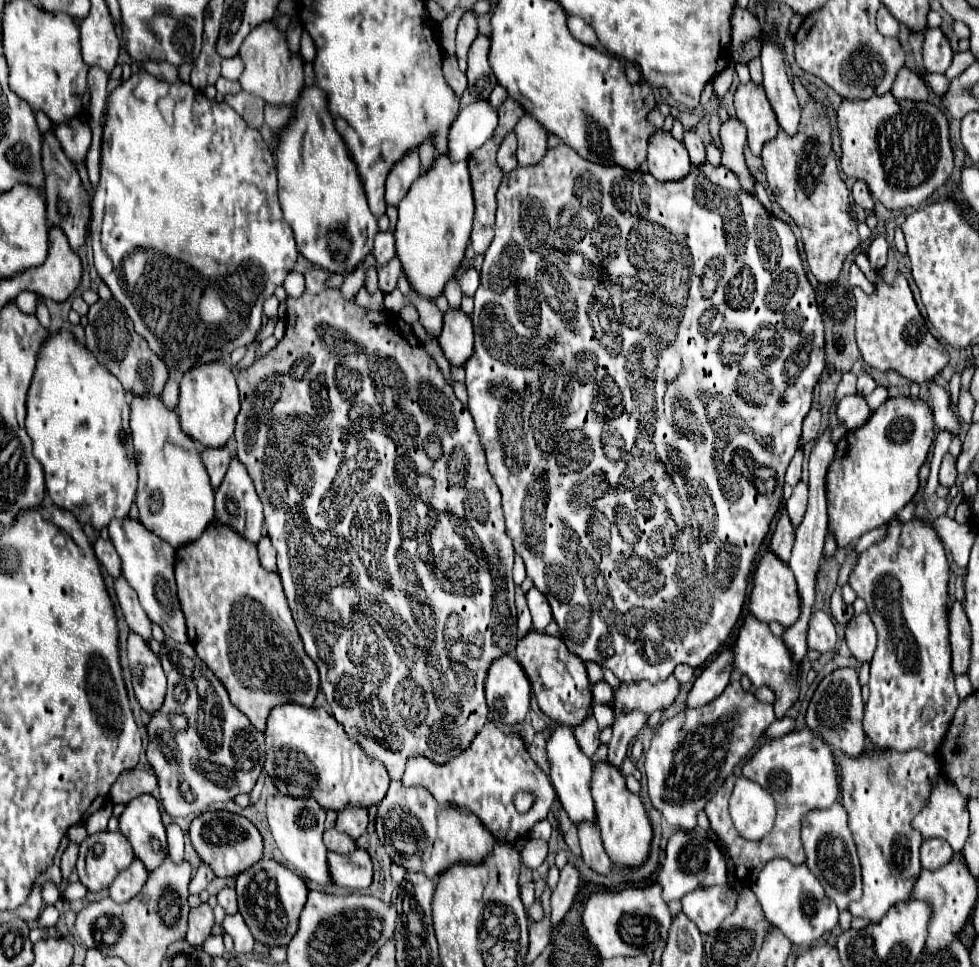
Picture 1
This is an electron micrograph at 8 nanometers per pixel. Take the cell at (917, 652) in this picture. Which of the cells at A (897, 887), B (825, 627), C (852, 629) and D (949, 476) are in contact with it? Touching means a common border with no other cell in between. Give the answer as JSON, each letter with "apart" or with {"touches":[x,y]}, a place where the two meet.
{"A":{"touches":[907,751]},"B":"apart","C":{"touches":[876,634]},"D":"apart"}

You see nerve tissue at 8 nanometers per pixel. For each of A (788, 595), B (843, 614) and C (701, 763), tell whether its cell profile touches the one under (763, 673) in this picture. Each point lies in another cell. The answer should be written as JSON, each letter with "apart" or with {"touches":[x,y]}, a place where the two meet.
{"A":{"touches":[758,619]},"B":"apart","C":{"touches":[773,710]}}

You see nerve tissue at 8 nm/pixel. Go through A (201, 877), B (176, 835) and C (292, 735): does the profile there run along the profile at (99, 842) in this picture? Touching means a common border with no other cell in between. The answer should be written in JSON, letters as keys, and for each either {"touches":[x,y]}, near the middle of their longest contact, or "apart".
{"A":"apart","B":"apart","C":"apart"}

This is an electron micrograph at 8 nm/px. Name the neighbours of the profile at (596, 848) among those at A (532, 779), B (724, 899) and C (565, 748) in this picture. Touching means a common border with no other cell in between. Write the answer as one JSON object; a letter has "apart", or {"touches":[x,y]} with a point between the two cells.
{"A":"apart","B":"apart","C":{"touches":[586,820]}}

